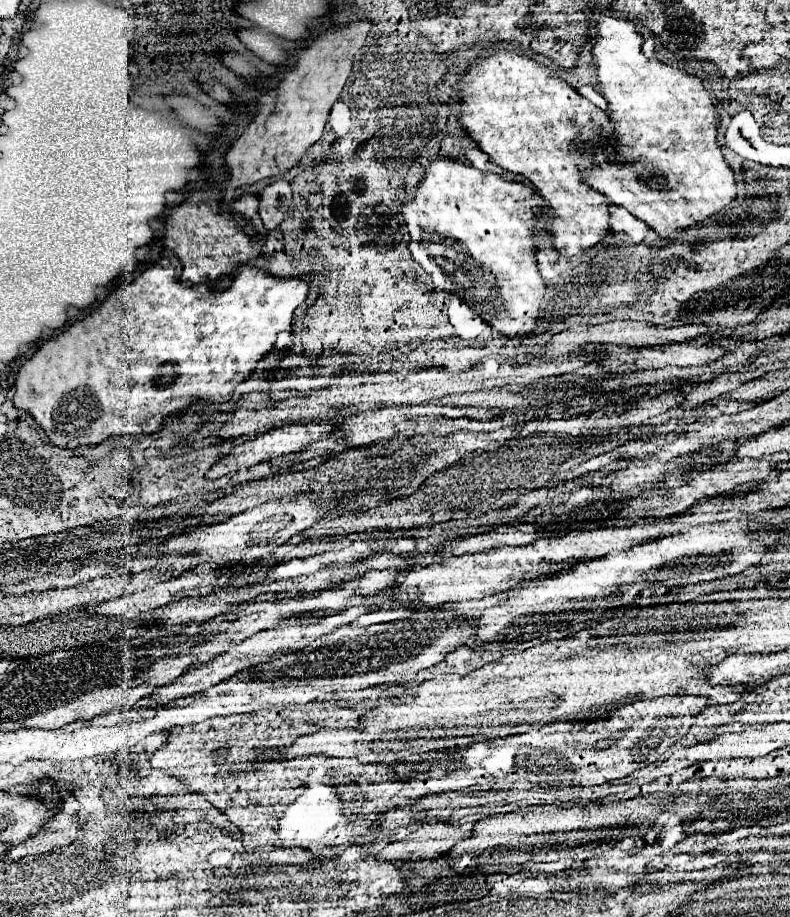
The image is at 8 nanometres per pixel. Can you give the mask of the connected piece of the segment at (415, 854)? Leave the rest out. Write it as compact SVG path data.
M445 822L423 824L405 840L405 848L399 848L399 860L435 860L447 856L459 840L469 836L473 836L473 832L463 832Z

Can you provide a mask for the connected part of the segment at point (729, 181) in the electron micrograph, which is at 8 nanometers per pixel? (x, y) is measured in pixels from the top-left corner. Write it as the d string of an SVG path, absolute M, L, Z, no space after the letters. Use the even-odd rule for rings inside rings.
M601 14L595 28L593 60L597 62L601 80L599 92L609 102L609 118L615 134L623 142L623 148L637 144L639 164L663 160L665 172L643 168L647 176L663 174L663 178L643 180L629 164L595 164L583 168L583 176L585 180L591 178L591 186L597 192L643 220L661 238L677 240L677 232L703 224L737 198L735 174L717 146L719 114L700 78L645 58L641 52L641 34L633 22Z

